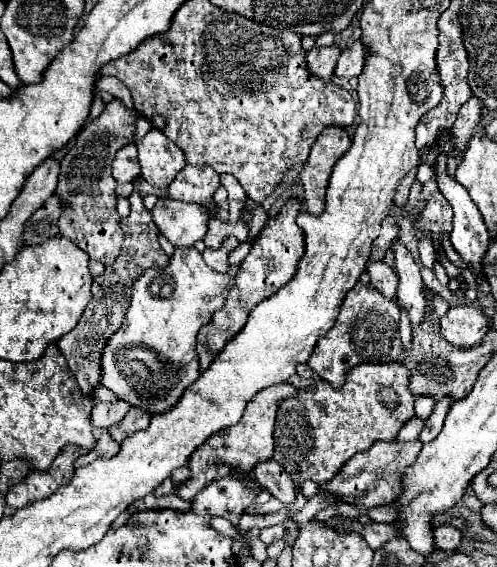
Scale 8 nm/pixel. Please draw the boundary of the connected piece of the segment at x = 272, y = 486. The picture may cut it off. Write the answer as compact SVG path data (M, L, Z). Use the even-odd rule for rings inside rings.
M276 460L262 462L252 472L256 476L256 482L262 484L262 488L268 490L280 502L292 504L296 500L296 486L294 486L294 482L290 480L290 476L286 476L286 470Z

